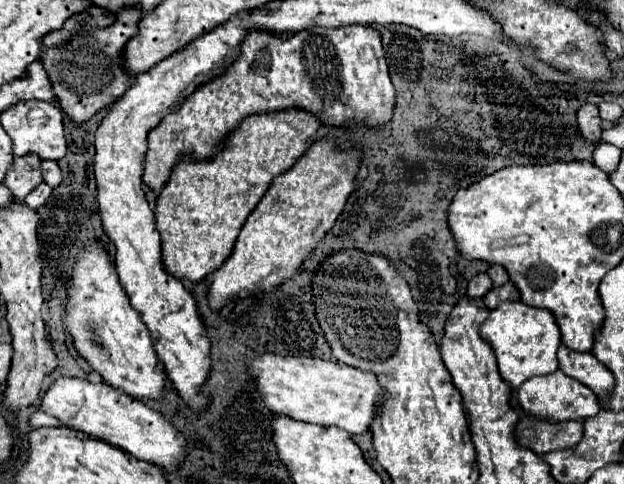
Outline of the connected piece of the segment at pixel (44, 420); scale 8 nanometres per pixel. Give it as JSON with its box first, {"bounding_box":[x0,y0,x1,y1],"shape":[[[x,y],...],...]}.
{"bounding_box":[29,410,63,428],"shape":[[[40,410],[32,414],[32,417],[29,422],[33,428],[63,426],[63,424],[59,420],[45,414],[44,412]]]}

